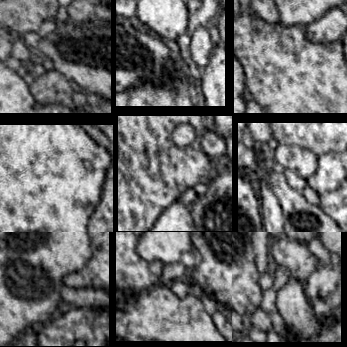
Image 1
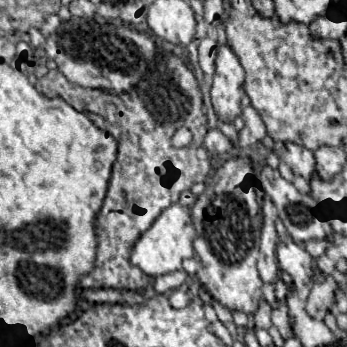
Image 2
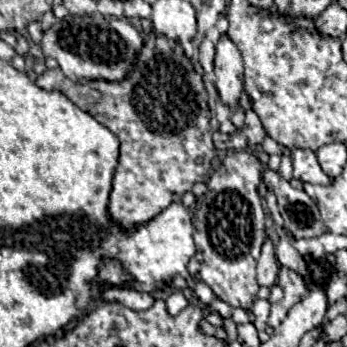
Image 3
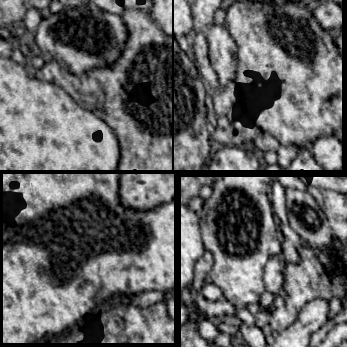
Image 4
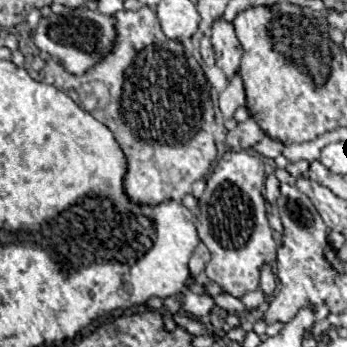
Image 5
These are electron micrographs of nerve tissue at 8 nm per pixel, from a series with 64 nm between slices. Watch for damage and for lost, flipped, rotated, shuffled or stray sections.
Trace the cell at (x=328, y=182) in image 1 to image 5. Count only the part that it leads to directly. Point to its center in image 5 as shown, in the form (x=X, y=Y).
(x=339, y=157)

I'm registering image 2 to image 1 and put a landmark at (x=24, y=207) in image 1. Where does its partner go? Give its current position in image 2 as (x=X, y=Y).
(x=28, y=199)

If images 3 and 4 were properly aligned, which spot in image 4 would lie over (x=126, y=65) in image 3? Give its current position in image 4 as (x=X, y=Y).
(x=124, y=61)

